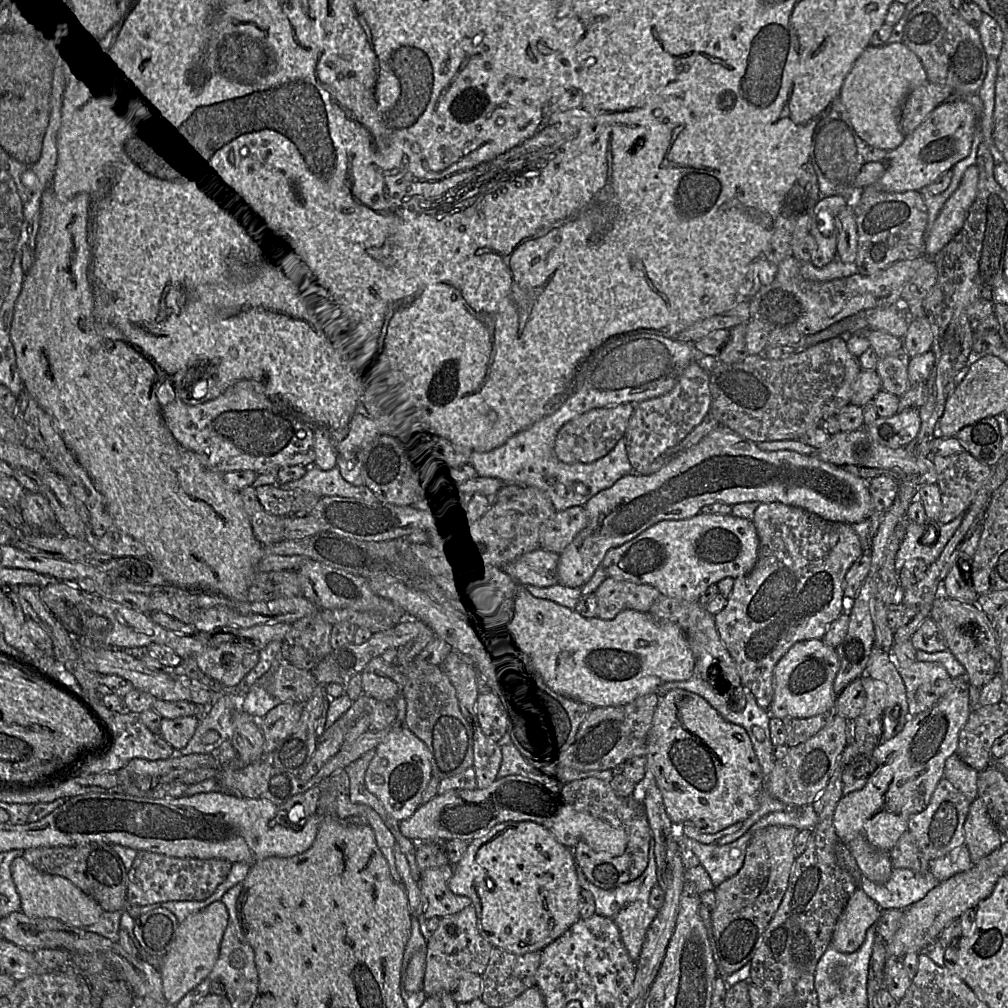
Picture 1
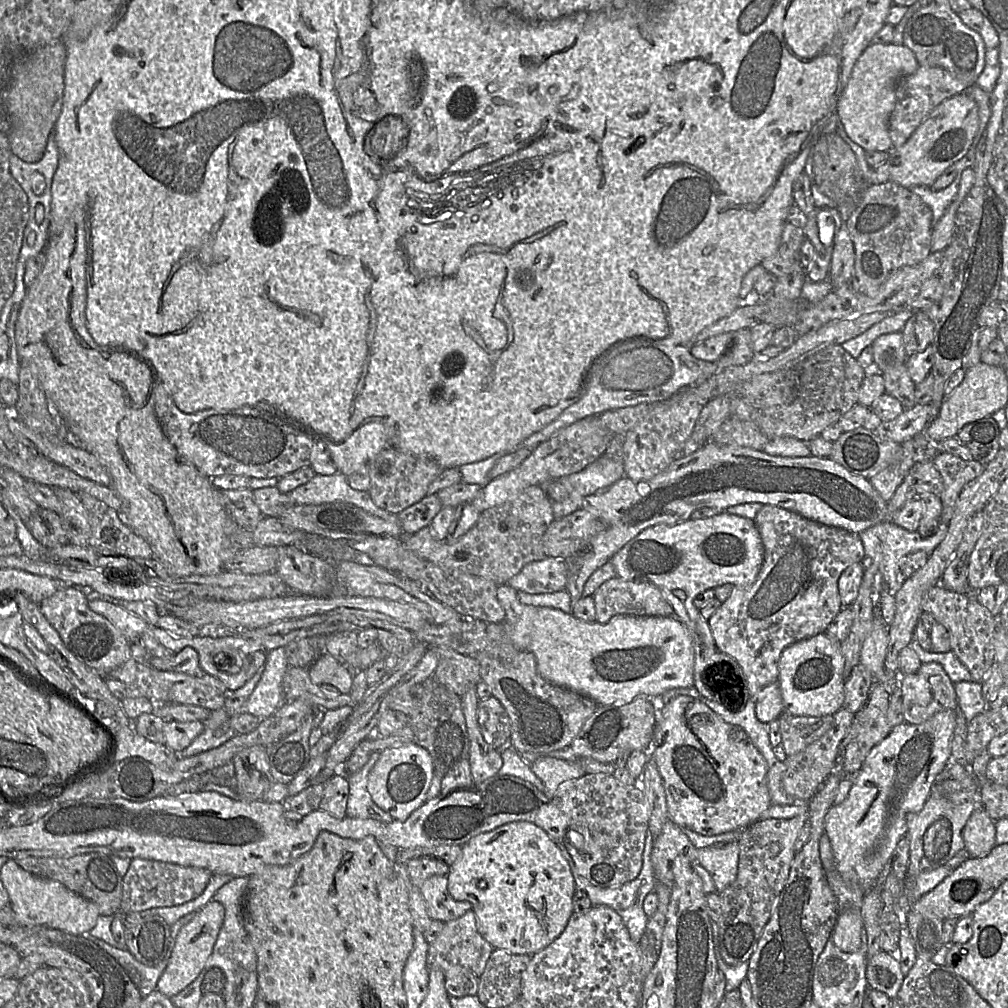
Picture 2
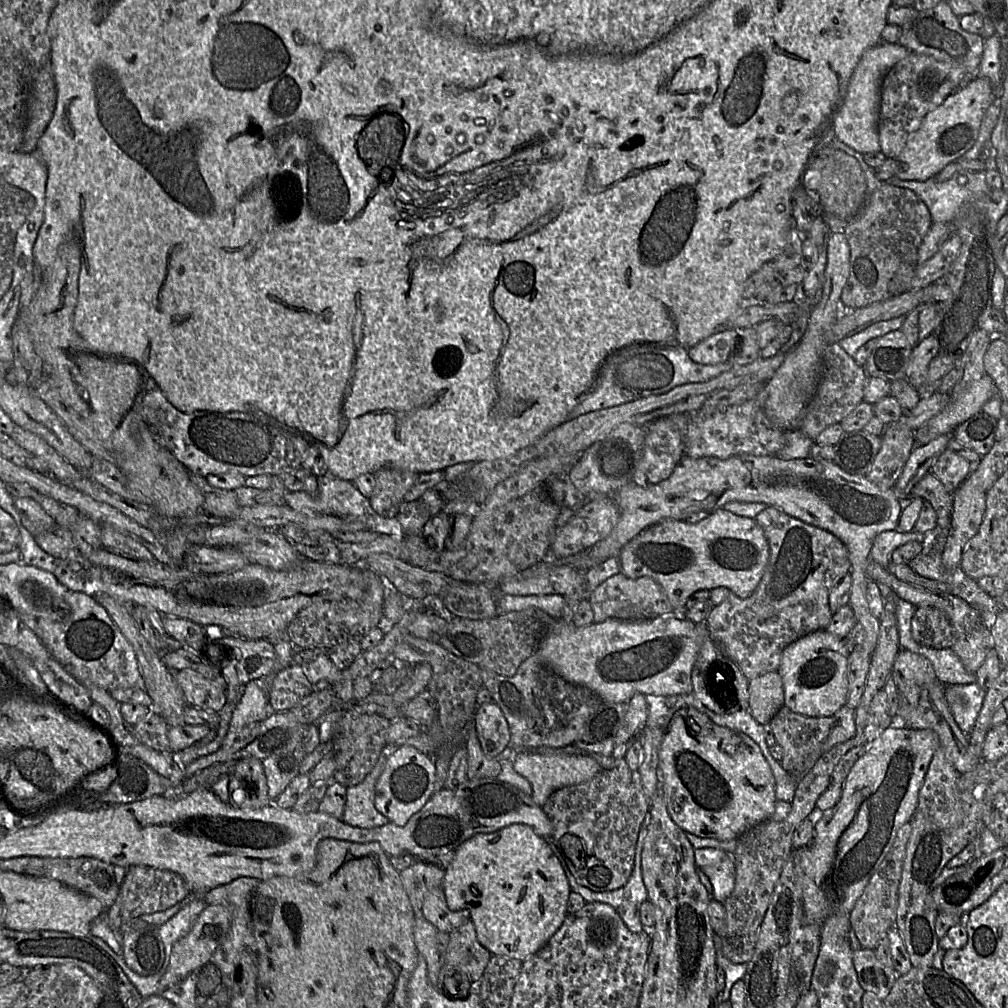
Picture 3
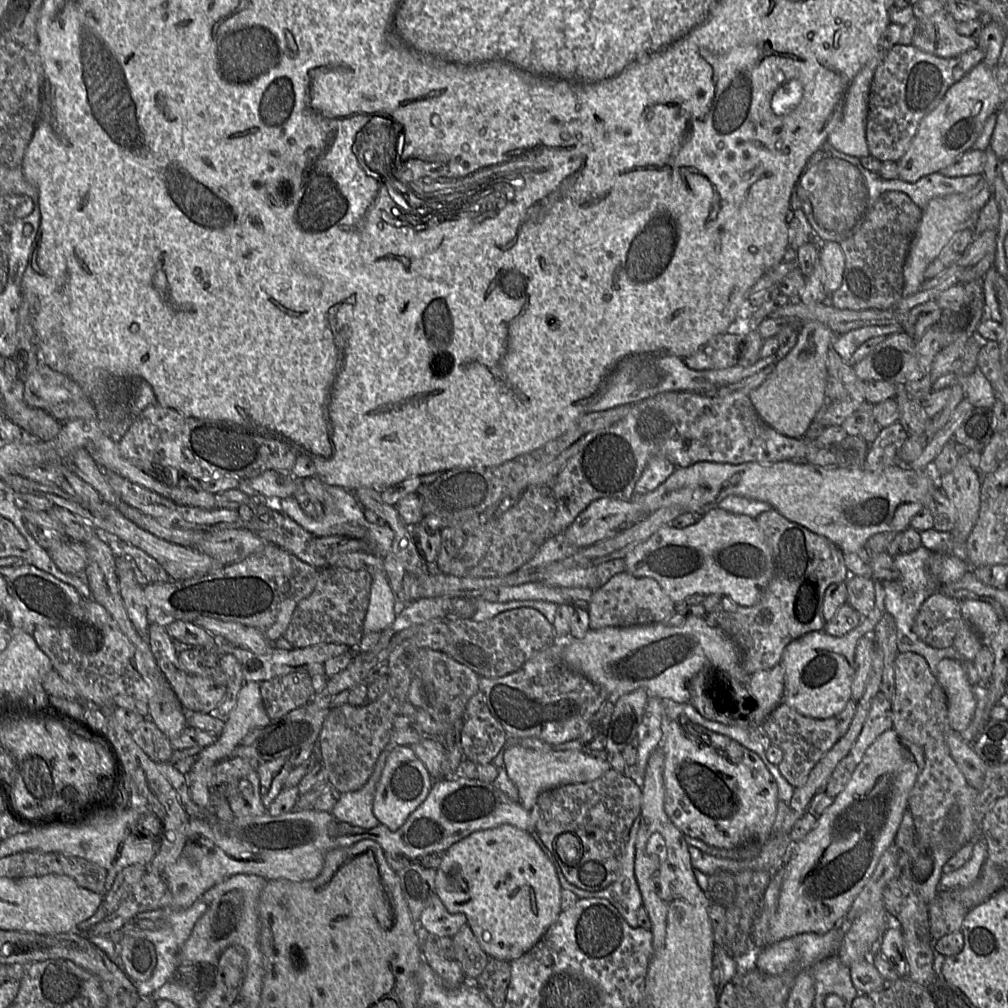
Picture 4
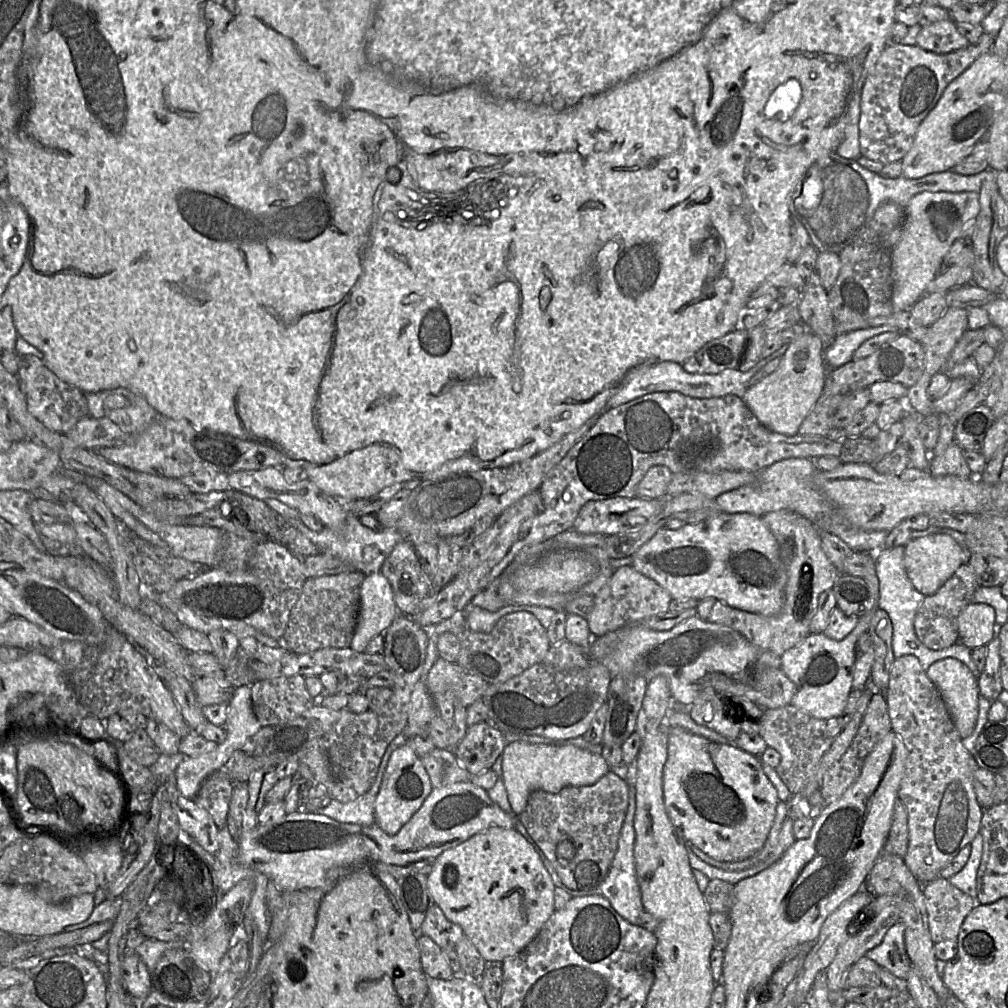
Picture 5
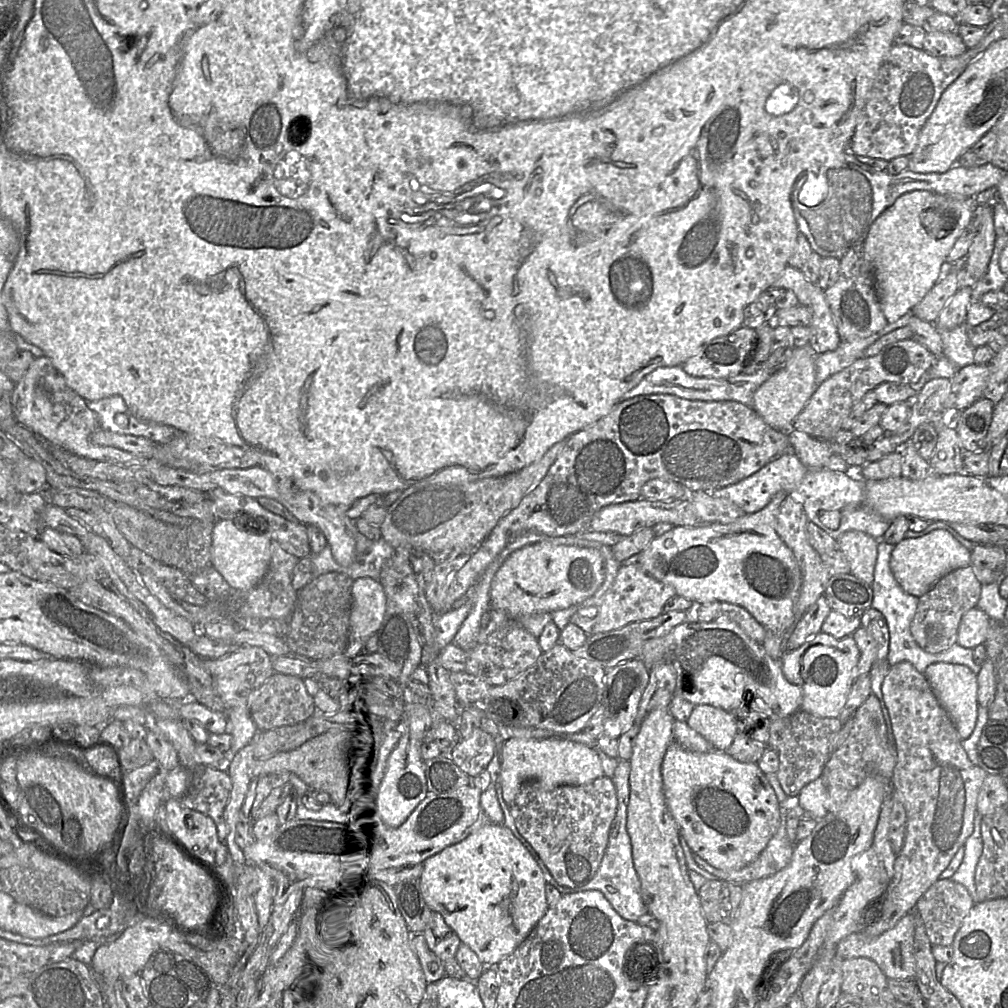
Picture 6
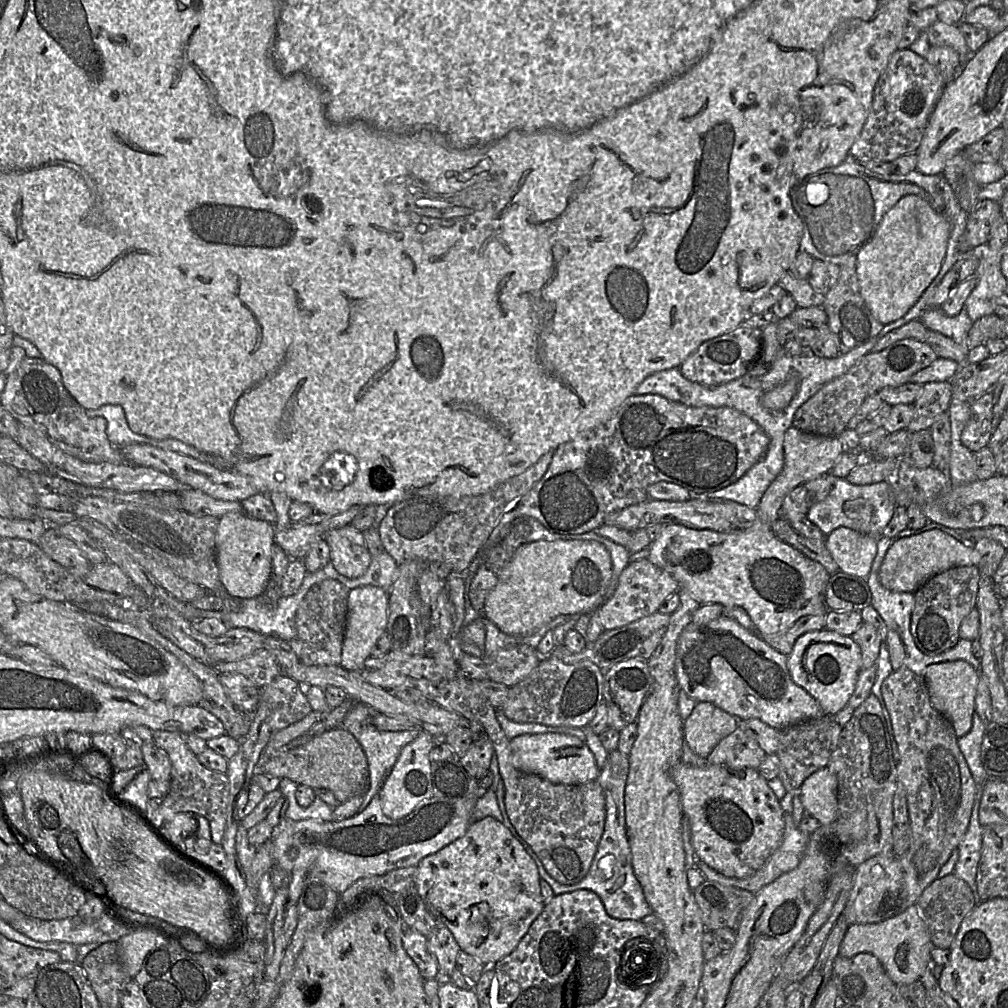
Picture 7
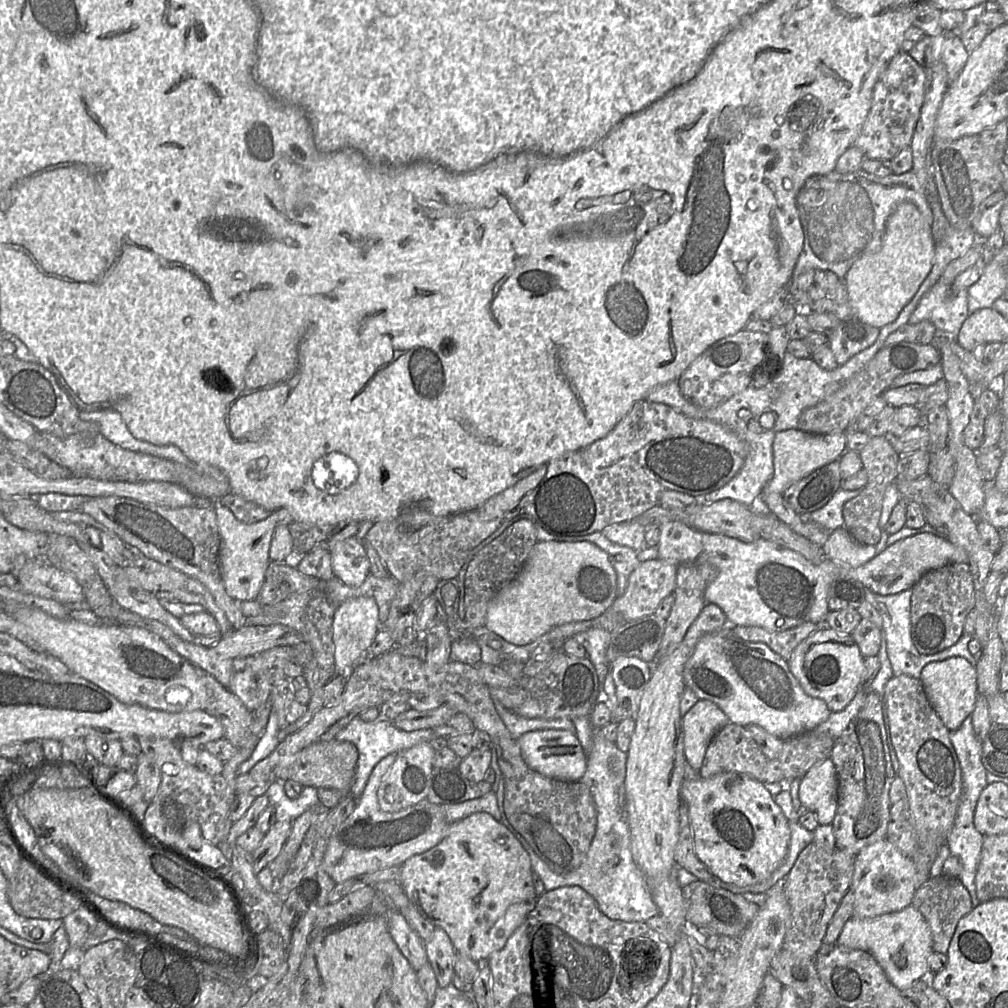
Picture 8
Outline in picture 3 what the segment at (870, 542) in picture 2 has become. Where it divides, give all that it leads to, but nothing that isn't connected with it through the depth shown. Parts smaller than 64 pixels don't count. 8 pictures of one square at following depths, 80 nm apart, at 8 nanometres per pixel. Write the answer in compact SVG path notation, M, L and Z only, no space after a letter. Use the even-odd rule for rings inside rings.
M883 531L874 538L870 553L871 560L878 563L881 567L888 569L892 562L892 552L899 546L910 541L920 542L923 545L922 553L934 551L936 543L929 542L932 539L923 539L924 537L924 534L920 534L916 531Z

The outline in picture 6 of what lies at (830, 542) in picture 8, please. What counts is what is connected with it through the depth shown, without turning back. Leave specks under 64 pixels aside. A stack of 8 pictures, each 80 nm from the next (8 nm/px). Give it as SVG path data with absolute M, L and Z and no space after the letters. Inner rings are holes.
M850 530L843 533L837 541L841 551L850 564L850 574L872 586L878 552L878 540L865 532Z

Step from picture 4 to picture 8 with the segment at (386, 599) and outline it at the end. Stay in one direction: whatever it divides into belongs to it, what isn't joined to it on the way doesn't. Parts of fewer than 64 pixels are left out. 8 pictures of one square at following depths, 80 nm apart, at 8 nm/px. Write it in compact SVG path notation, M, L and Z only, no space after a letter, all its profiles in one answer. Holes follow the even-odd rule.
M358 596L348 598L340 604L333 617L336 674L346 678L358 663L369 658L368 649L380 628L379 608L374 598Z

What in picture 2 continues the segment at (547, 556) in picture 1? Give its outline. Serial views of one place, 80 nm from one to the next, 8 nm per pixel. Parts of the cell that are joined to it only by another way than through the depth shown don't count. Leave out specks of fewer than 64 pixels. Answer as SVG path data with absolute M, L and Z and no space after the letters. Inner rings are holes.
M546 557L526 564L507 584L517 592L553 593L565 589L566 573L565 560Z

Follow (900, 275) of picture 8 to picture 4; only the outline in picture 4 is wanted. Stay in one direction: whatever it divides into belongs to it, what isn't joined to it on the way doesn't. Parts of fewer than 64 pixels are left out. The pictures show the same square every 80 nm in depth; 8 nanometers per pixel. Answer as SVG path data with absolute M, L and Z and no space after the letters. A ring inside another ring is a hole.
M982 178L971 190L950 194L931 199L922 210L921 221L911 241L911 245L904 263L904 287L902 297L915 294L926 281L924 273L928 265L939 255L944 246L955 233L974 226L979 211L985 206L992 195L992 191Z

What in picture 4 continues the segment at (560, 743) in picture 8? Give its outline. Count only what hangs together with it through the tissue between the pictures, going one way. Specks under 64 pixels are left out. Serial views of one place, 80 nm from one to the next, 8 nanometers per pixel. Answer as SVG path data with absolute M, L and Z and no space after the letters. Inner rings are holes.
M513 745L504 751L504 766L518 790L519 803L527 811L536 804L541 792L565 784L587 783L610 770L607 760L594 758L576 750L545 751Z

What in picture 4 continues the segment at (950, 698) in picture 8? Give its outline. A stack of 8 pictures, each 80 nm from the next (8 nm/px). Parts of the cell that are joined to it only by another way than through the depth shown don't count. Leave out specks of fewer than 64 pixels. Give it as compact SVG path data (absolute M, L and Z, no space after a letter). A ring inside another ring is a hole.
M944 658L935 675L947 697L950 726L957 732L965 730L976 708L972 685L959 661Z

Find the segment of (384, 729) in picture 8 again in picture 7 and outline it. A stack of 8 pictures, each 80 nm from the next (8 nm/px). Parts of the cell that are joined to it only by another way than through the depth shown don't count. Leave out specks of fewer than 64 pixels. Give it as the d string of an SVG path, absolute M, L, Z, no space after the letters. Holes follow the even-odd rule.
M354 700L341 727L349 731L361 745L368 763L367 785L364 791L364 799L361 804L362 810L368 806L375 795L379 794L381 785L393 768L402 748L412 742L420 732L419 728L403 731L381 731L370 722L372 709L362 702Z

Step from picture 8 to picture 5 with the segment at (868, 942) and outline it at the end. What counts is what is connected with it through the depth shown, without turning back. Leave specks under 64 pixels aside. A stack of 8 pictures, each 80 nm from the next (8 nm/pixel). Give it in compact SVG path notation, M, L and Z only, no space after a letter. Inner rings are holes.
M898 921L885 934L883 940L865 957L887 969L893 975L906 979L912 968L905 945L905 925Z

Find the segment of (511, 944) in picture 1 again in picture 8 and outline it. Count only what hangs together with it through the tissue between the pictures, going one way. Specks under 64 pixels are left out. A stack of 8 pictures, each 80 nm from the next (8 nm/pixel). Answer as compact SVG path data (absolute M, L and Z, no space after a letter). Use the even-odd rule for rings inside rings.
M477 812L464 819L451 822L445 837L439 844L424 853L414 855L407 859L400 866L399 883L410 902L412 902L425 917L430 919L435 927L440 927L447 933L457 954L466 956L477 963L483 963L482 965L486 965L486 960L493 953L501 950L505 946L509 937L524 922L527 915L535 907L537 895L535 893L533 876L534 873L531 867L530 857L520 842L501 822L496 821L490 814Z

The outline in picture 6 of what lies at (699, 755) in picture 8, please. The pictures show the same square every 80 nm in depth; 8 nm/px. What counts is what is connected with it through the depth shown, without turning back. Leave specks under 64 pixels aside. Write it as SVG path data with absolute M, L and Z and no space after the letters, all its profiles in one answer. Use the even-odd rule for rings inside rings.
M709 704L694 706L686 722L716 750L726 751L738 733L736 717Z

